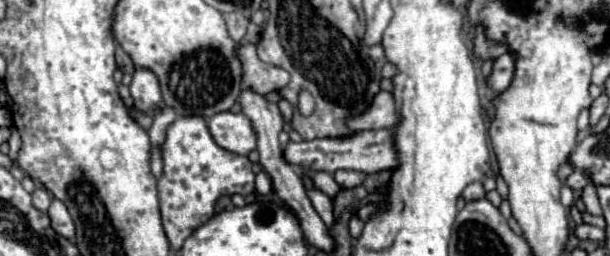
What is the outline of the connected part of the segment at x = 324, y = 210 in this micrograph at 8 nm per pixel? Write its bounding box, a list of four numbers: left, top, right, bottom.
[307,188,333,226]

